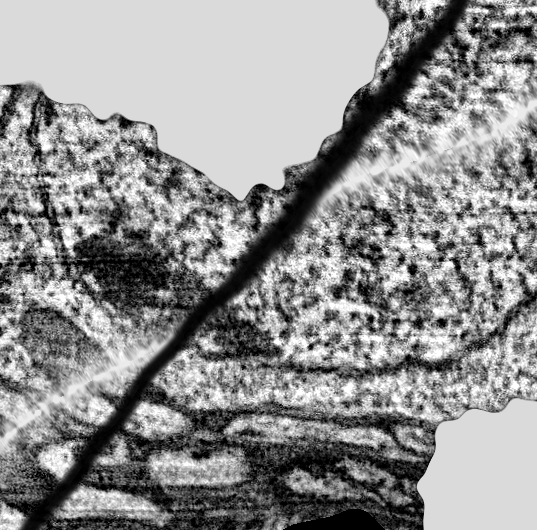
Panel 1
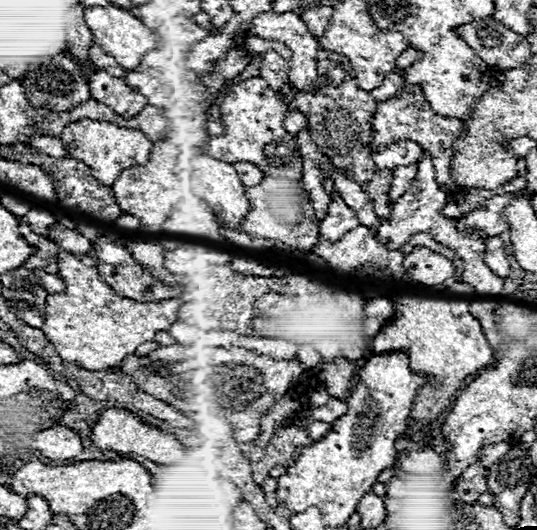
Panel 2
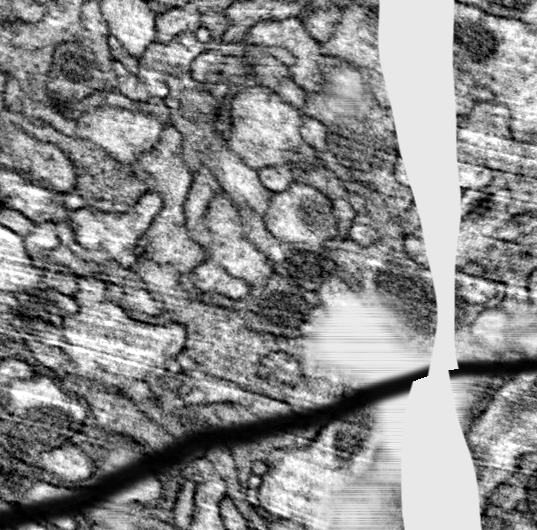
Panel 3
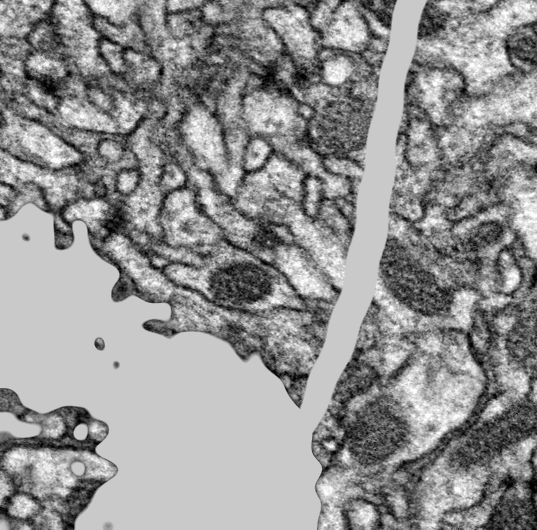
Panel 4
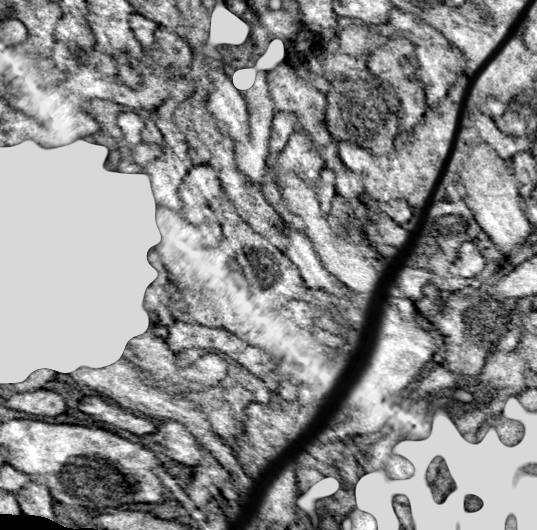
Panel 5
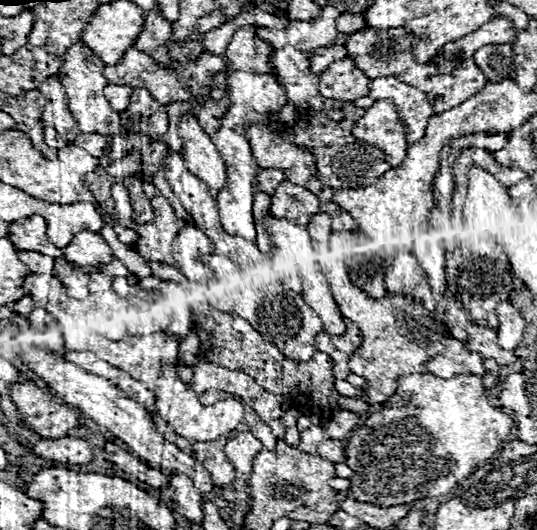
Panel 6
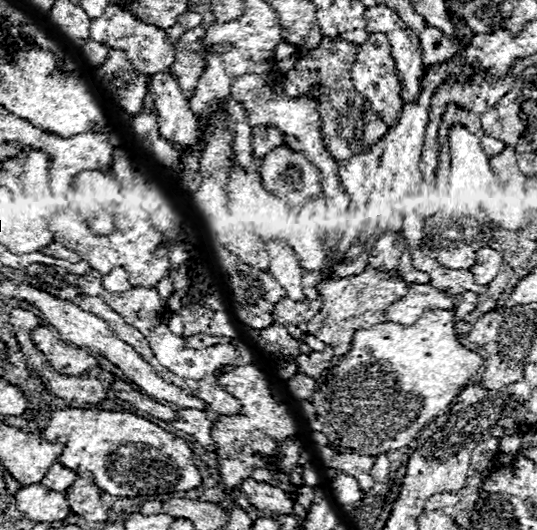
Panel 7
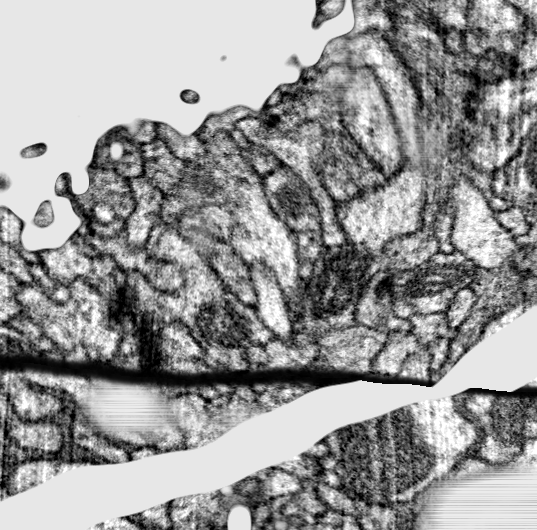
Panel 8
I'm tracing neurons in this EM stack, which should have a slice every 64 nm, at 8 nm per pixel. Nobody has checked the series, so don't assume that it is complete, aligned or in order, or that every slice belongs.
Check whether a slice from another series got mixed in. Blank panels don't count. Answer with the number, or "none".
1

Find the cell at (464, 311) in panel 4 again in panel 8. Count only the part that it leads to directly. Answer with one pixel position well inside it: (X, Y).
(388, 361)

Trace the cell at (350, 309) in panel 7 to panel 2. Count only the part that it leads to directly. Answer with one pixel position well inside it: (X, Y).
(433, 320)

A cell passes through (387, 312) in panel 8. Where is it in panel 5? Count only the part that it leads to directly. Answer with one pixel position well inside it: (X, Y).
(389, 234)

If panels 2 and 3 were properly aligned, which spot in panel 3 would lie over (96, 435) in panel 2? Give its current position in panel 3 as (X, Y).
(103, 463)

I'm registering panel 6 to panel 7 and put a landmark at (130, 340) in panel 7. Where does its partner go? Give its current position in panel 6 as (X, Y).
(128, 396)

